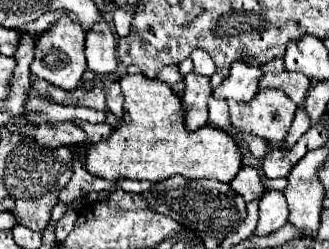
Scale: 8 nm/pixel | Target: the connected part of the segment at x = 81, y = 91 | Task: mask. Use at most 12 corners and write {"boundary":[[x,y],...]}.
{"boundary":[[84,72],[76,90],[60,90],[34,80],[36,90],[48,90],[58,104],[106,110],[106,80],[120,74]]}

